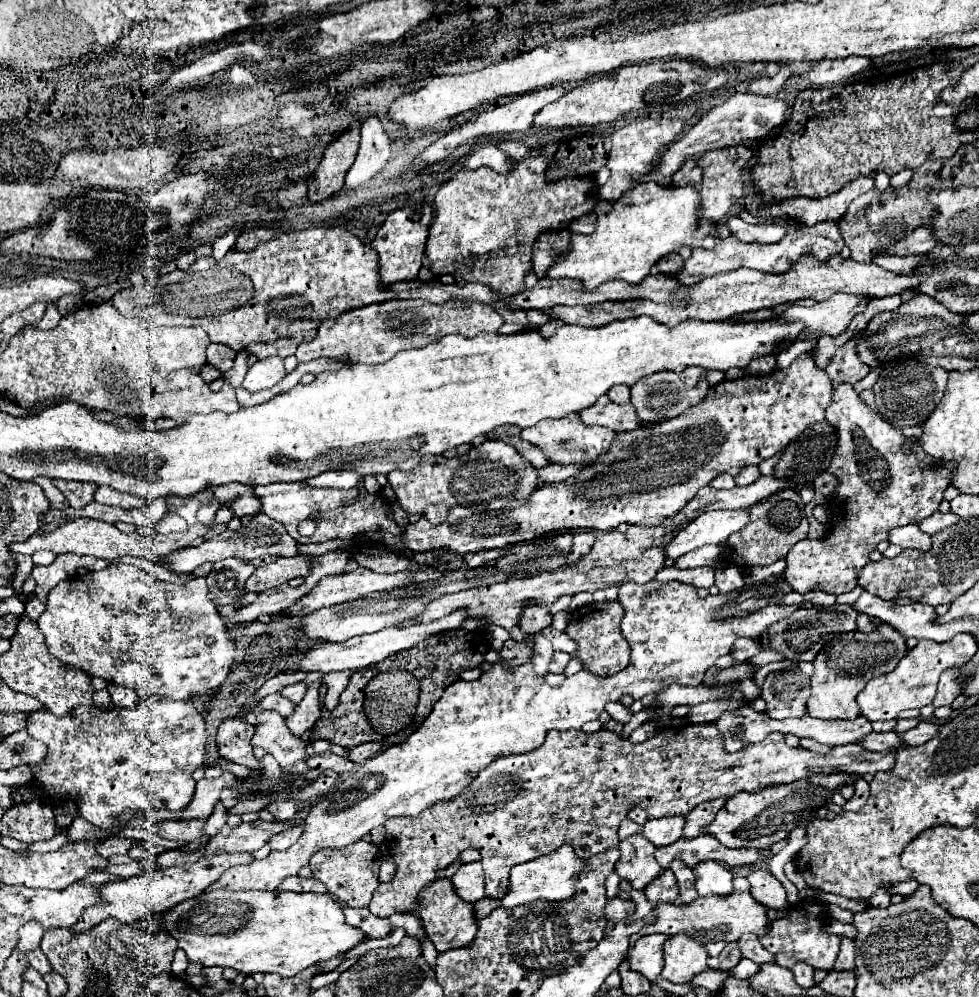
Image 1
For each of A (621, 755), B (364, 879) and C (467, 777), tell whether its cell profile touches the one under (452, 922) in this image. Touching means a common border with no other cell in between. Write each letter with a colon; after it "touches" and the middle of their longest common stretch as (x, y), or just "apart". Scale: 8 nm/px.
A: touches (420, 892)
B: apart
C: apart

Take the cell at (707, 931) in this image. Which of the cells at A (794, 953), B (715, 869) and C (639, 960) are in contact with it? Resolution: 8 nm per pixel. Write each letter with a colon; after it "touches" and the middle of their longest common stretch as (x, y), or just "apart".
A: touches (768, 932)
B: touches (720, 895)
C: touches (648, 934)

